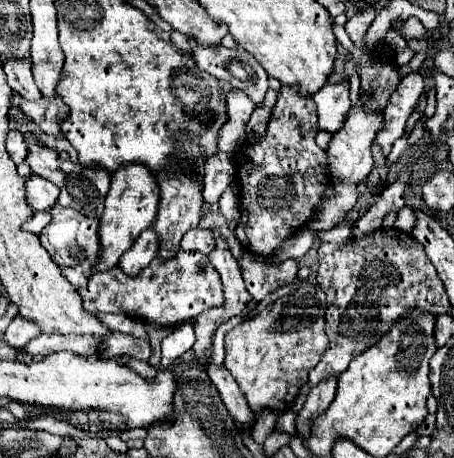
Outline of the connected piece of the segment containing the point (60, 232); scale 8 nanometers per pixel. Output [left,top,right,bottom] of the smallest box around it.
[40,204,98,288]

